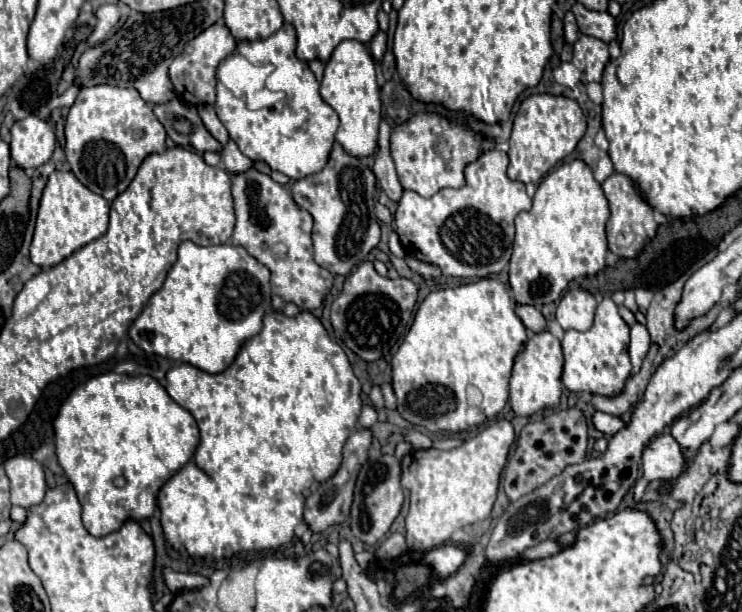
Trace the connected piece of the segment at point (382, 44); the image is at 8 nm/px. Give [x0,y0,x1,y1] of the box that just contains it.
[370,30,387,62]

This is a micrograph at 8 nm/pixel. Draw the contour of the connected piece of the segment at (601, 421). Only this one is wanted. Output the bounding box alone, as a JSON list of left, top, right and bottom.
[593,412,625,434]

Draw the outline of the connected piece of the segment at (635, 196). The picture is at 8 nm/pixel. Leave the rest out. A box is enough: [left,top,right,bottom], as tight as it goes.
[603,172,657,258]

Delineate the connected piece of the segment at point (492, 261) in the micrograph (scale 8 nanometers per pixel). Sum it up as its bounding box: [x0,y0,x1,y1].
[393,148,531,278]

